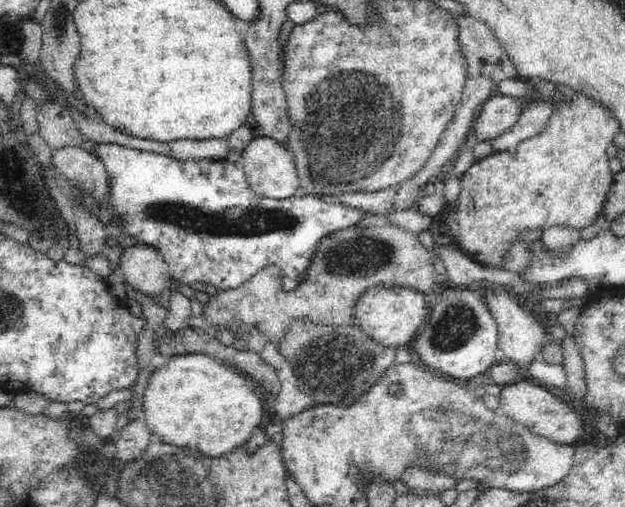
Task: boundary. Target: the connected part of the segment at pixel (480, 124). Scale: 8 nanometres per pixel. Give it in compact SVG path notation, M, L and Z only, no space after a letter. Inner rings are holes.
M493 94L483 104L473 124L477 142L491 140L507 132L521 116L521 102L517 97Z

